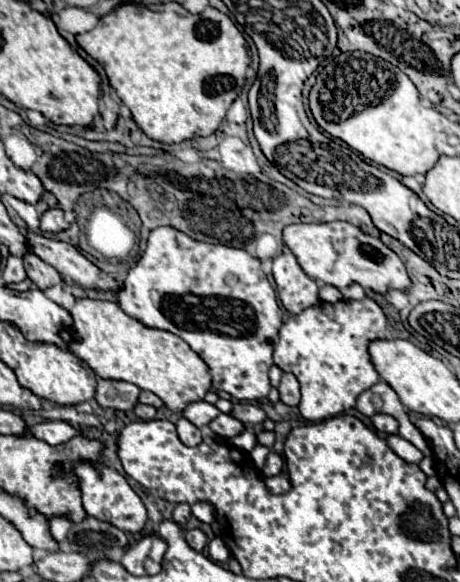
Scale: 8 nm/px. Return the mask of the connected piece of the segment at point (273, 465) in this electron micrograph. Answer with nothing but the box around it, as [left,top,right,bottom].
[263,451,283,477]

